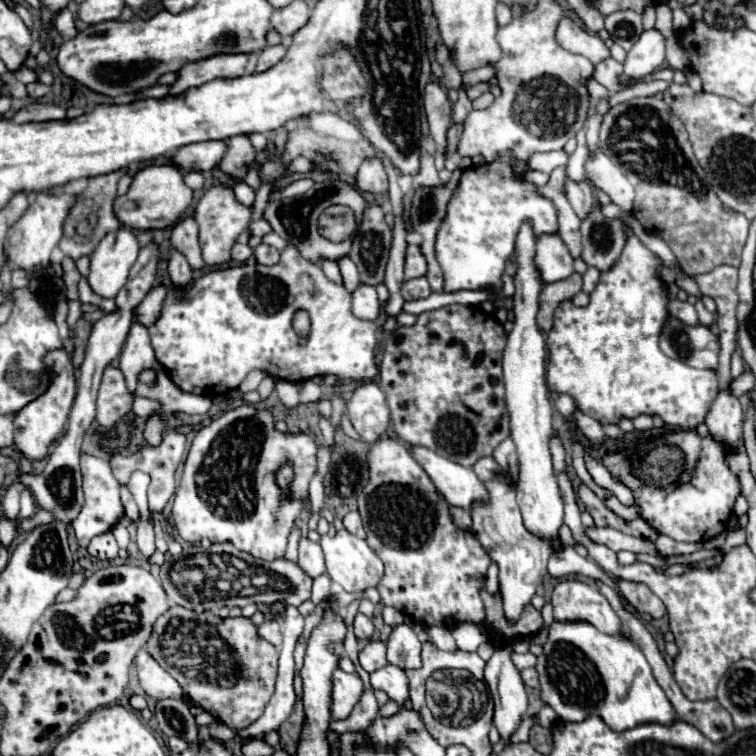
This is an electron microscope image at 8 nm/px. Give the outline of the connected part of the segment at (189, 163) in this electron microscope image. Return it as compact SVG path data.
M204 141L180 147L170 159L184 171L210 171L224 155L224 141Z

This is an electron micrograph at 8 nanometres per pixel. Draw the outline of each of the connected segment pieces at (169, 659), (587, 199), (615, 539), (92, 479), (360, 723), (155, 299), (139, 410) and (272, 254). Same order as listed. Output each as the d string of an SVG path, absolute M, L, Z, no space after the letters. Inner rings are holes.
M174 605L154 623L146 649L186 689L190 701L200 703L204 711L234 731L252 725L274 693L278 651L256 635L256 627L246 617L220 619L212 613L196 615Z
M566 179L564 181L564 191L566 191L566 197L572 205L572 209L576 211L576 215L580 219L584 219L588 215L588 209L592 207L594 203L594 197L592 197L592 189L590 189L590 183L588 181L572 181L572 179Z
M586 527L584 529L586 535L590 537L592 543L600 543L600 545L606 545L610 547L612 551L634 551L634 553L652 553L656 555L656 549L652 547L652 543L648 541L642 541L642 539L636 539L636 537L630 537L630 535L624 535L616 529L608 529L608 527Z
M82 455L82 477L84 477L84 499L86 505L80 511L80 517L74 521L74 531L76 531L76 541L80 547L86 547L92 537L98 537L102 533L108 533L124 515L124 507L120 501L120 491L118 491L118 481L112 479L112 469L110 465L88 465L88 455Z
M364 689L360 701L352 709L352 713L344 721L332 721L330 731L346 733L346 731L364 731L378 715L378 703L372 689Z
M158 285L138 305L136 317L140 317L140 321L144 321L144 325L152 325L152 321L156 321L156 317L160 315L160 305L162 305L162 301L166 297L166 291L168 291L166 285Z
M136 397L132 411L138 417L148 417L148 413L156 411L156 405L152 405L152 401L144 401L144 397Z
M262 243L262 245L258 245L254 249L254 257L256 257L256 261L260 265L276 265L278 259L280 259L280 251L274 249L274 247L270 247L270 245L264 245Z

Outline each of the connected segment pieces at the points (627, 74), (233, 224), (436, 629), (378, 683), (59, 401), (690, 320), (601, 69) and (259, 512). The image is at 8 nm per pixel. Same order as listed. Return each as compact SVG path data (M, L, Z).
M656 29L644 31L638 43L628 51L624 61L624 75L622 75L622 89L636 85L646 75L654 73L664 65L664 35Z
M214 185L210 189L204 191L204 195L200 197L196 209L194 209L194 219L200 227L200 247L202 247L202 257L204 263L208 267L216 267L222 265L226 261L230 261L230 249L236 241L236 237L246 229L246 225L250 223L252 217L252 207L242 205L232 187L226 185Z
M432 625L428 629L428 635L430 635L430 643L436 645L438 649L444 649L444 651L452 651L456 649L456 643L452 639L452 633L448 627L442 627L442 625Z
M384 665L382 669L370 675L370 683L374 689L382 689L396 703L404 703L408 699L408 679L404 671L396 665Z
M58 349L46 355L46 363L52 369L52 383L44 395L40 395L36 401L26 405L16 417L14 417L14 441L16 447L30 459L30 461L42 461L48 457L50 447L54 439L62 433L64 423L68 419L70 407L76 397L76 379L74 379L74 367L70 361L68 349Z
M670 299L668 301L668 311L670 315L678 317L680 321L684 321L686 325L698 325L698 315L694 305L690 305L688 301L680 301L680 299Z
M612 57L600 61L594 67L594 79L602 83L610 93L616 93L620 89L620 73L622 73L622 63L614 61Z
M240 405L236 409L226 411L210 425L202 427L188 451L184 473L180 479L180 487L176 489L172 517L180 537L188 543L200 543L202 539L210 539L212 543L232 543L240 551L246 551L258 559L272 561L284 555L288 541L288 525L284 523L284 501L278 485L274 483L274 471L284 463L292 461L296 479L292 485L290 497L290 529L304 509L304 499L308 495L308 483L316 471L316 443L300 433L300 435L284 435L274 429L274 419L268 411L258 411L252 405Z

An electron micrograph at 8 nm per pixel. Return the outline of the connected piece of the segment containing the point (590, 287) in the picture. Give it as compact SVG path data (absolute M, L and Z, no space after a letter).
M588 267L588 271L584 273L584 291L586 293L590 293L595 289L598 277L600 277L600 271L596 267Z

